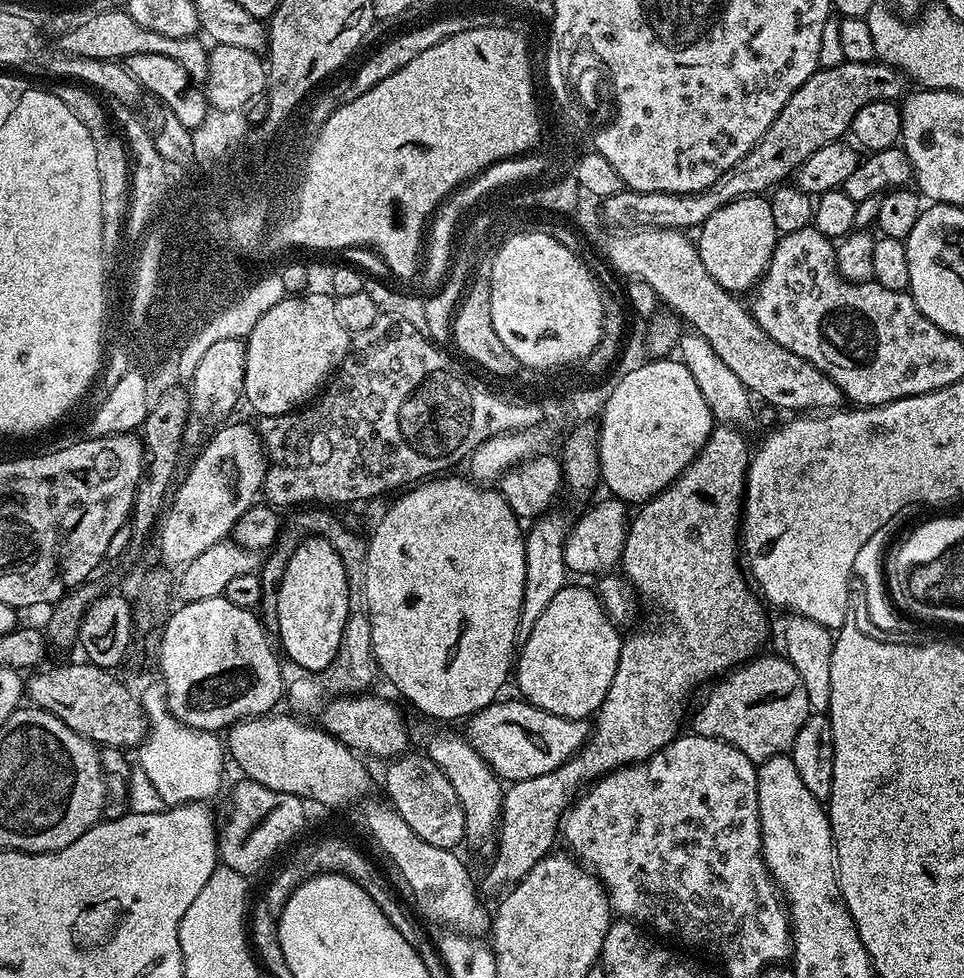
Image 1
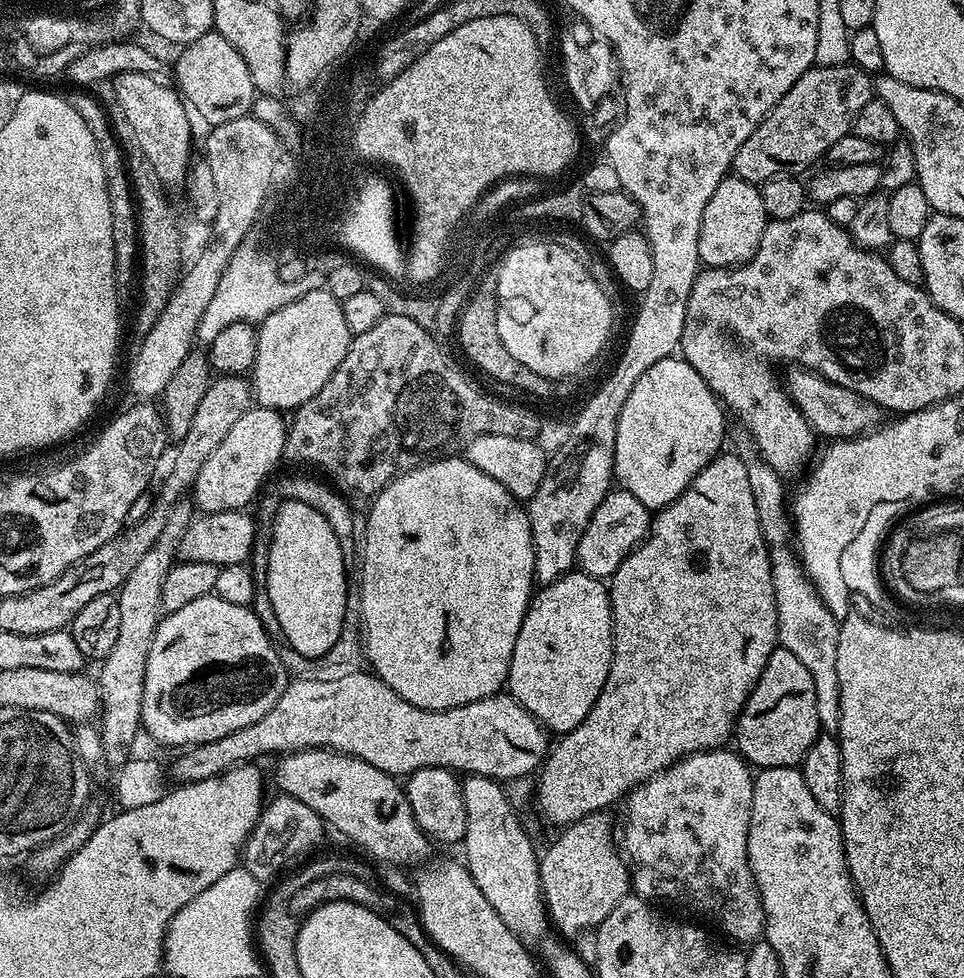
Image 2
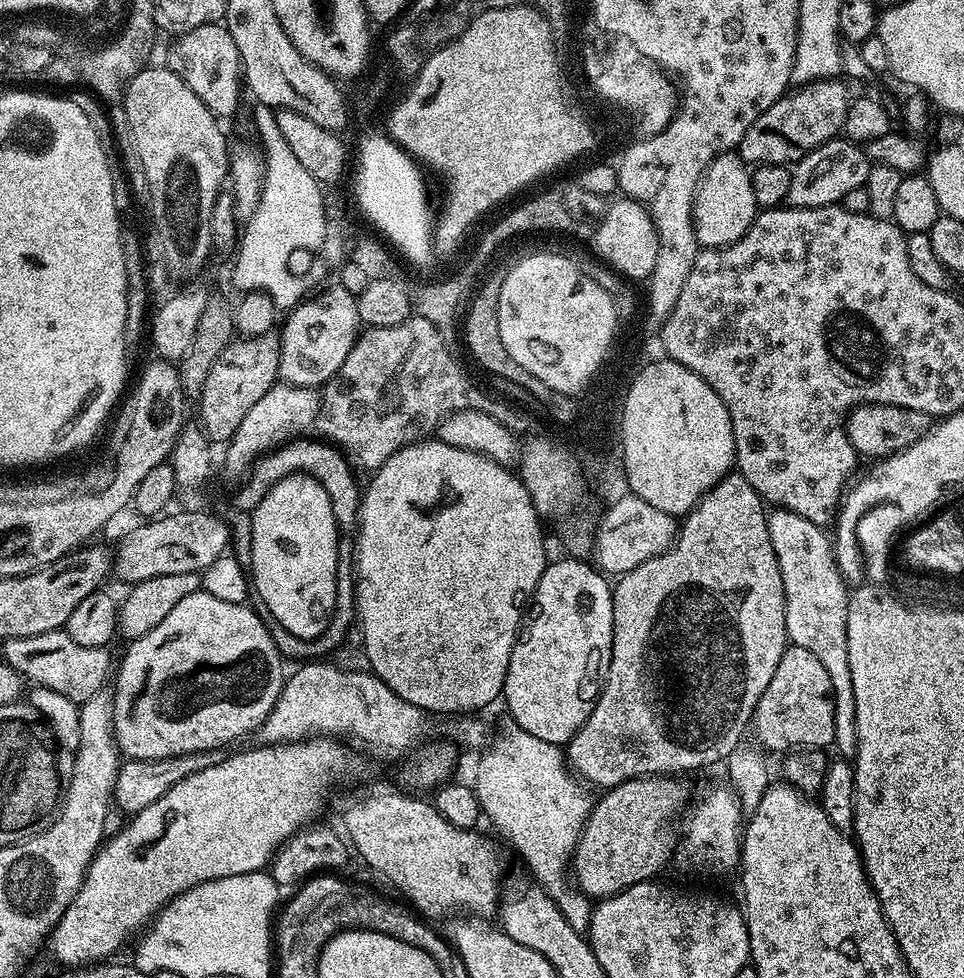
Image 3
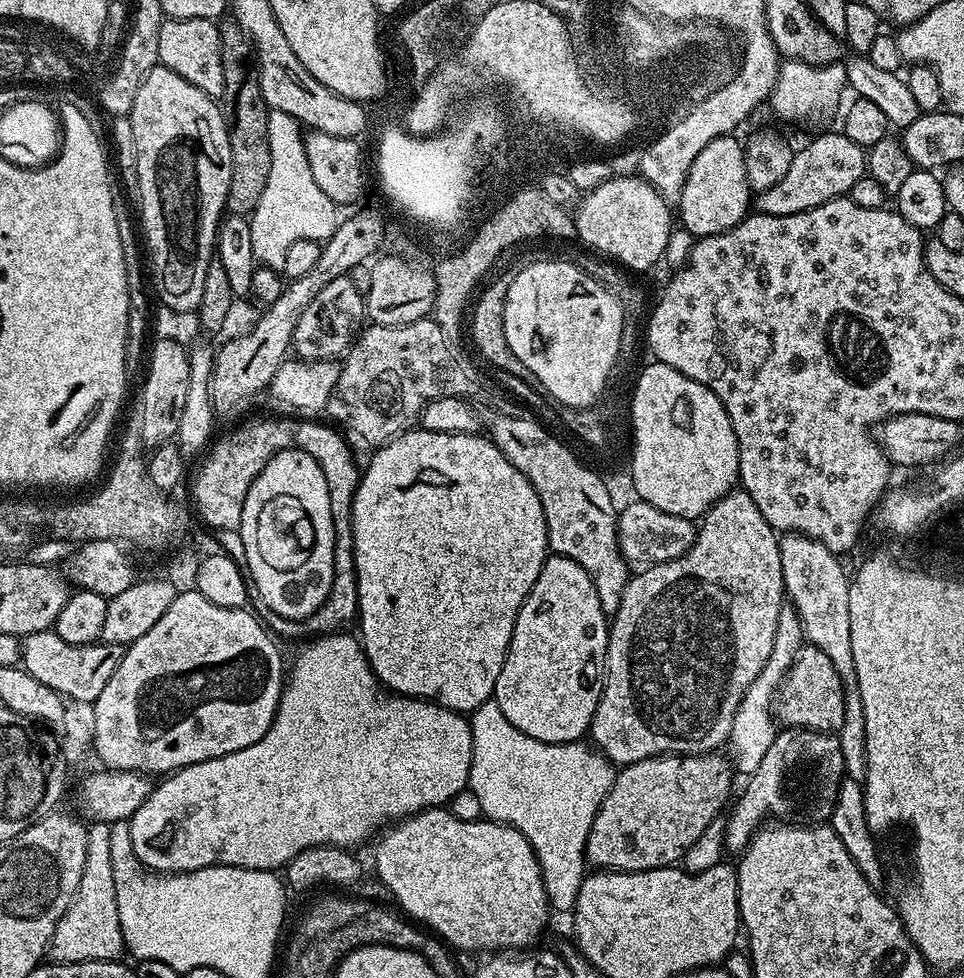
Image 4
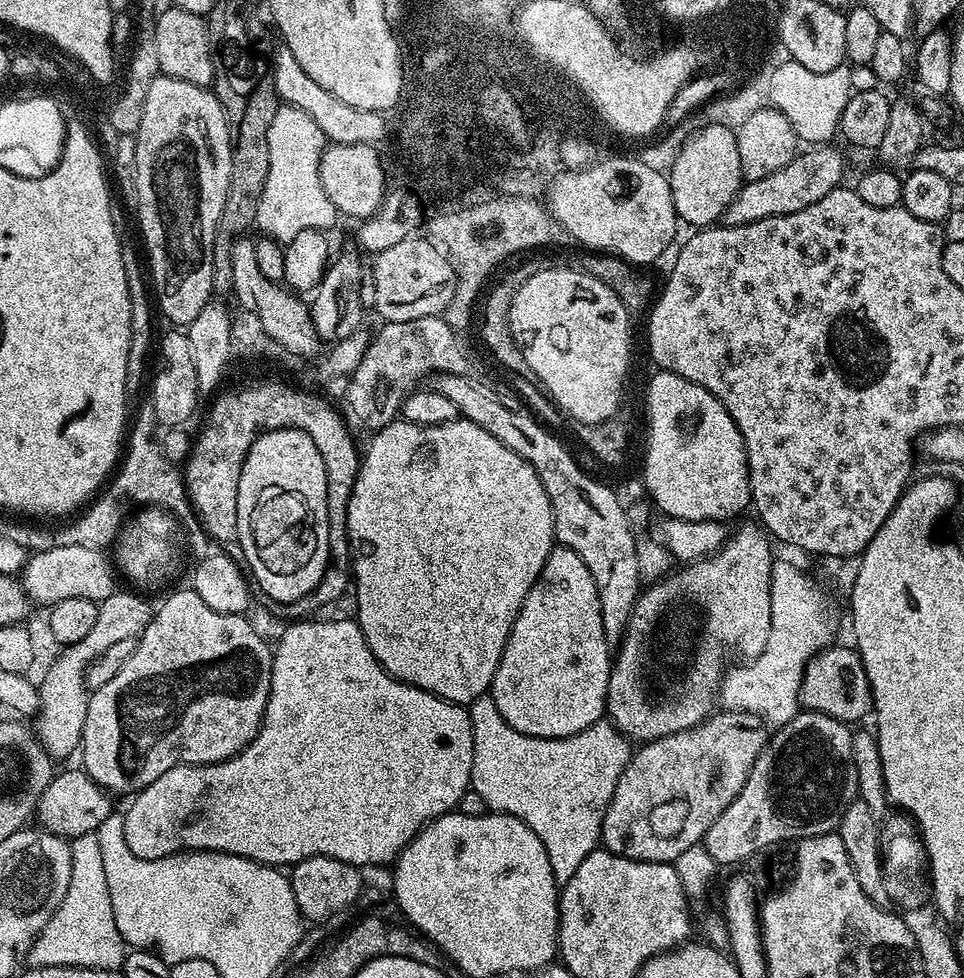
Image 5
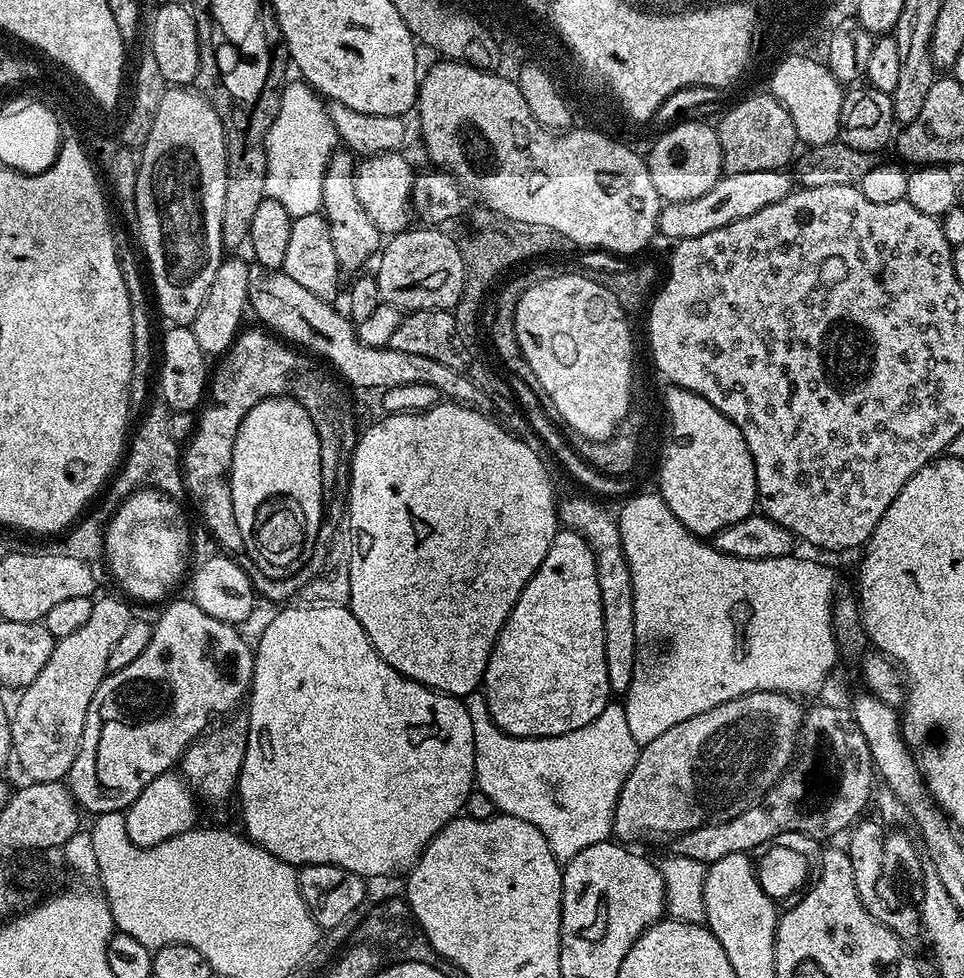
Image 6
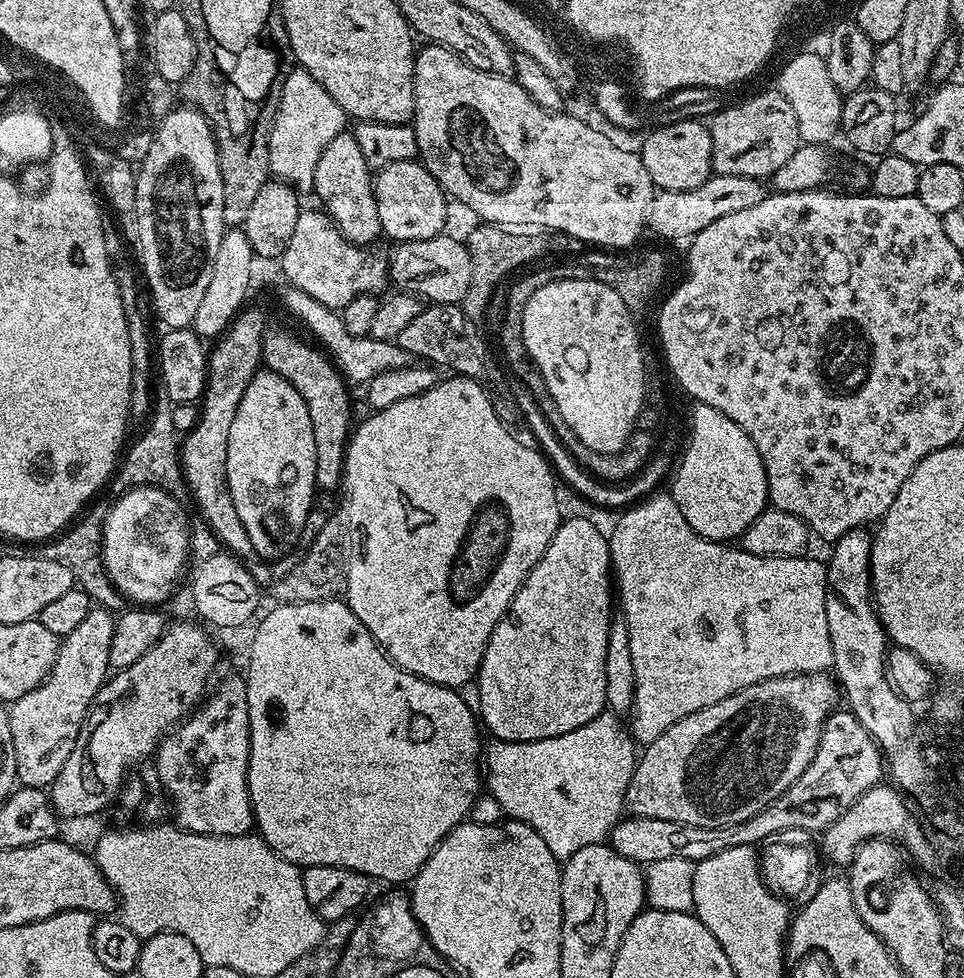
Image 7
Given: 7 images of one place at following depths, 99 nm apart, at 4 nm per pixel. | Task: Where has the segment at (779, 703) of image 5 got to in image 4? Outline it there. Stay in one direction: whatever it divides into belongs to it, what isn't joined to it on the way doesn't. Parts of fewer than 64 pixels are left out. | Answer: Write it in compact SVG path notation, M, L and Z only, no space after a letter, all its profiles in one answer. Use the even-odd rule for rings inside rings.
M792 606L784 607L780 612L774 650L770 652L770 658L762 674L758 674L758 678L754 678L754 682L746 690L744 701L741 702L740 709L736 711L736 728L744 731L744 757L740 760L740 768L744 774L754 773L758 770L758 766L762 766L762 760L766 758L766 750L770 750L770 742L774 742L778 724L774 719L772 707L780 691L780 685L783 684L805 640L799 615Z

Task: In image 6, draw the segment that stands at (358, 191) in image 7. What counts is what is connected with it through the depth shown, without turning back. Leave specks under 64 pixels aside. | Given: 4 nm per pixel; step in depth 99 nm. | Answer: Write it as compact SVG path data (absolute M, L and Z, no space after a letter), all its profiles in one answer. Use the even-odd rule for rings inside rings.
M347 150L333 152L328 160L326 174L322 182L322 215L328 222L330 242L334 246L334 256L338 258L341 273L359 273L368 259L375 257L382 248L382 234L374 222L370 222L370 214L366 214L362 202L358 202L356 189L357 161L353 153Z

